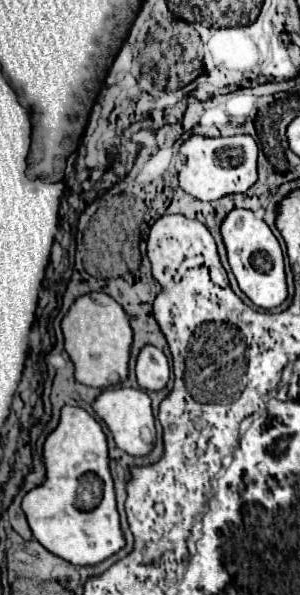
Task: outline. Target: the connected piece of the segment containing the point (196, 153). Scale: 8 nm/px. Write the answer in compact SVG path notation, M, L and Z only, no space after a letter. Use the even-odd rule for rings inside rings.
M191 134L179 148L179 160L181 160L181 170L177 172L179 186L207 202L207 200L217 200L225 194L233 192L245 192L249 186L255 184L257 180L257 144L251 136L201 136L201 134Z

